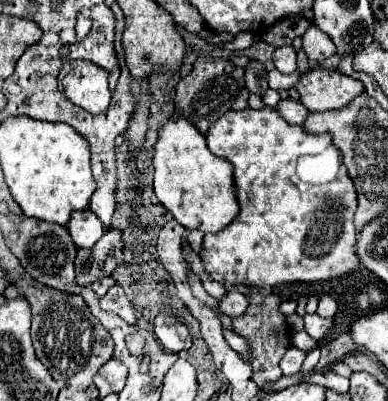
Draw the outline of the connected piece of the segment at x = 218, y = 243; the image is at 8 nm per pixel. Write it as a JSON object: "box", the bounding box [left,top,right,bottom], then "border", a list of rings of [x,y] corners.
{"box":[199,106,357,290],"border":[[[265,106],[261,110],[229,110],[223,114],[223,118],[219,118],[219,122],[211,124],[211,130],[207,132],[207,144],[213,154],[223,156],[233,164],[233,180],[241,206],[239,214],[229,226],[203,238],[203,250],[199,252],[199,258],[211,280],[219,282],[227,290],[235,286],[265,288],[287,282],[329,280],[357,270],[357,232],[353,226],[357,192],[329,134],[307,134],[301,130],[301,126],[285,122],[275,108]]]}

